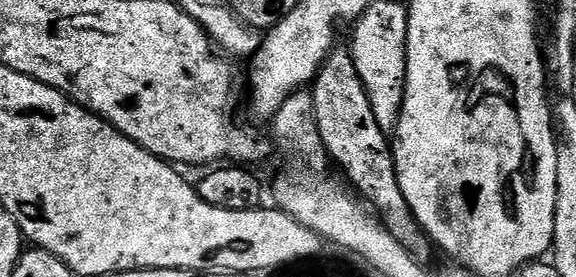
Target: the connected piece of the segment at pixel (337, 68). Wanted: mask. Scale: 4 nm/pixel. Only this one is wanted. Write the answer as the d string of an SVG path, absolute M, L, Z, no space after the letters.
M347 47L333 48L320 68L320 73L316 75L310 91L314 98L318 130L322 134L322 142L326 146L329 157L335 163L336 160L340 163L339 171L347 177L354 188L356 186L360 190L359 195L375 209L384 229L394 234L394 238L398 238L398 242L402 242L402 246L406 246L413 256L424 258L428 248L430 249L429 241L398 186L392 144L389 137L378 126L378 118L374 118L370 98L354 66L352 53Z

